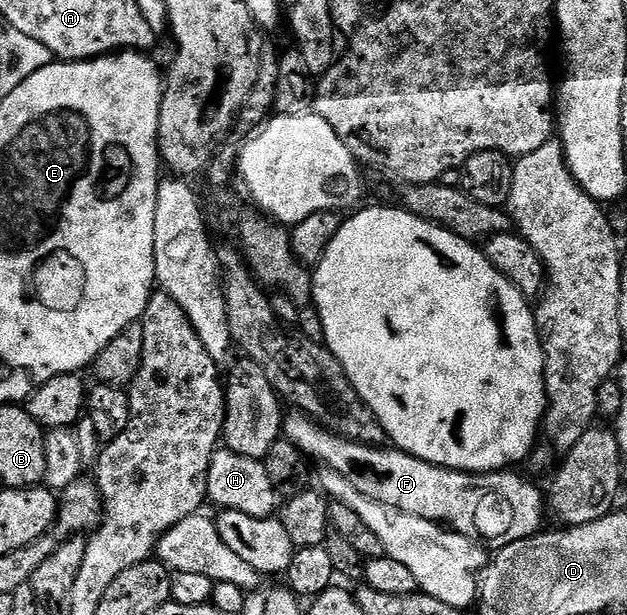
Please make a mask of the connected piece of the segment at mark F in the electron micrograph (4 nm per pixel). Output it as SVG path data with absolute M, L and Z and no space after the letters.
M298 410L286 413L283 436L294 443L305 457L312 461L320 460L323 468L341 474L341 478L349 478L365 498L442 524L488 549L498 550L513 542L521 542L521 538L533 536L544 527L544 489L542 492L537 485L522 480L515 470L472 474L442 468L400 452L394 446L358 444L355 440L347 440Z

